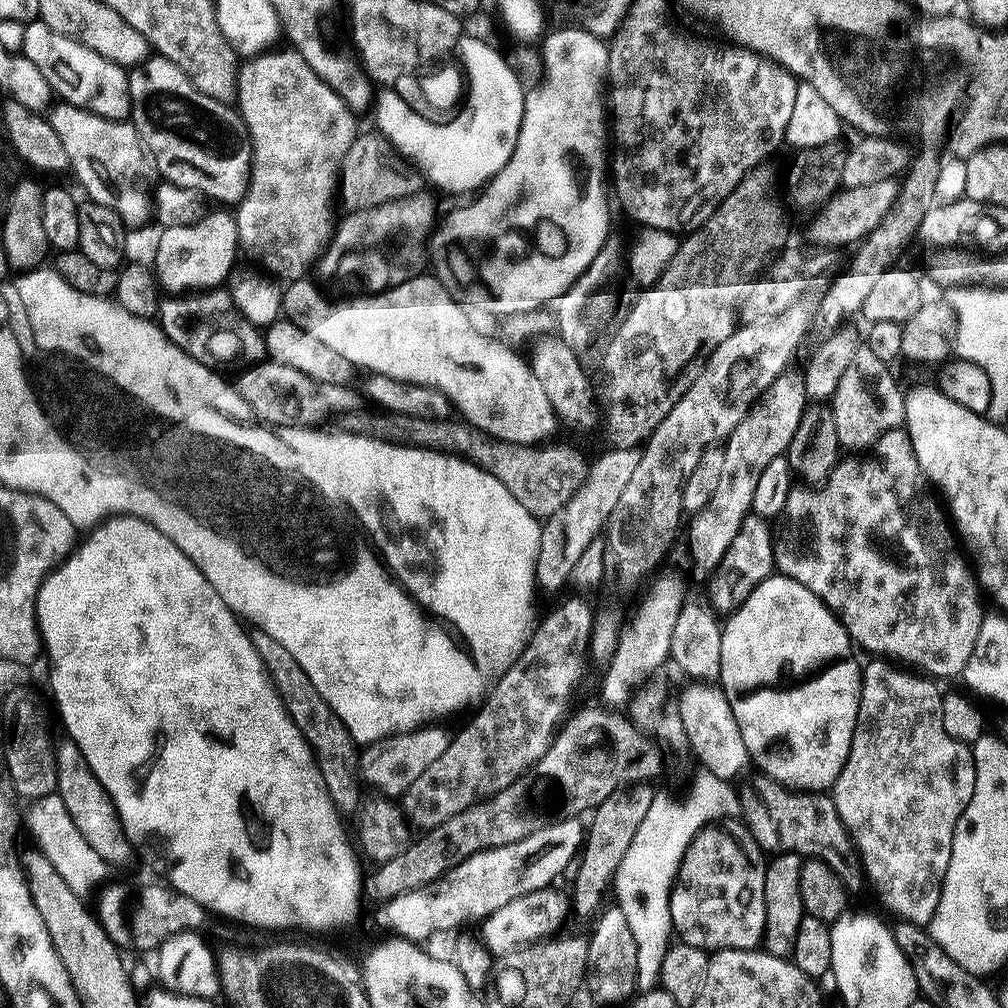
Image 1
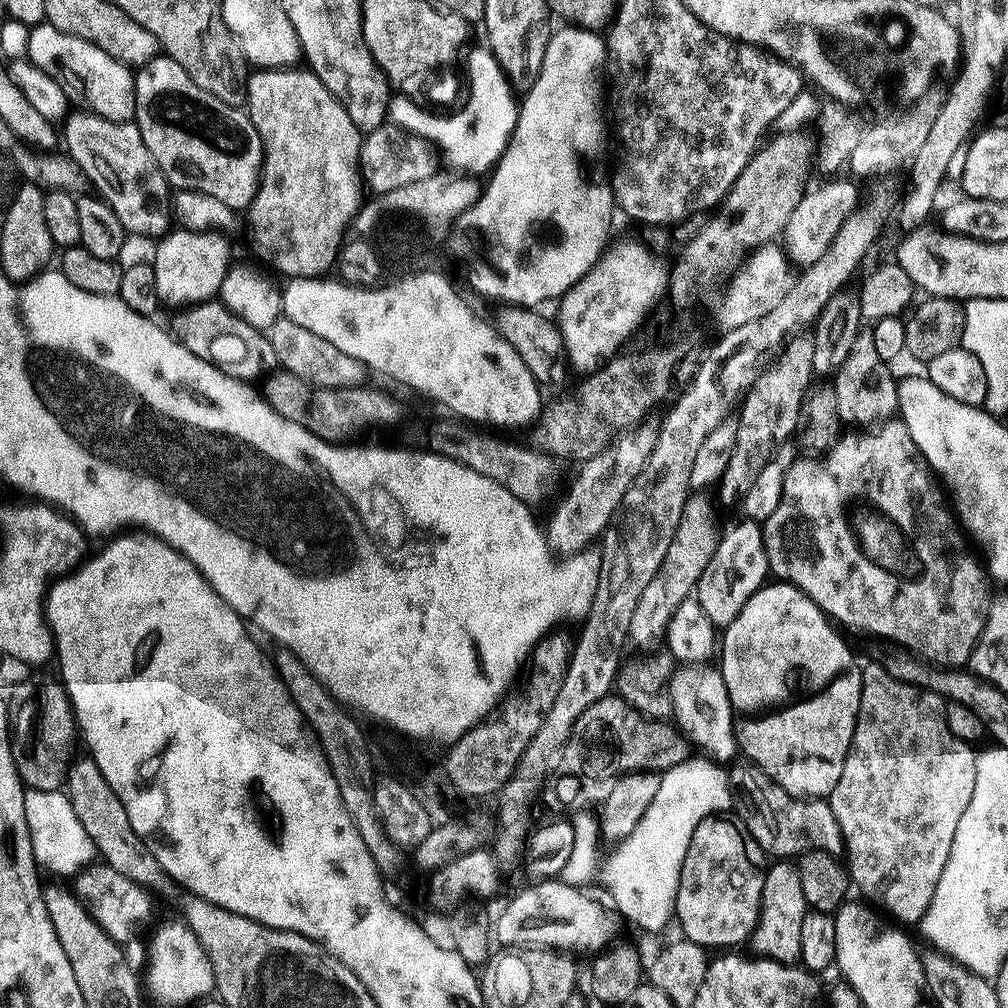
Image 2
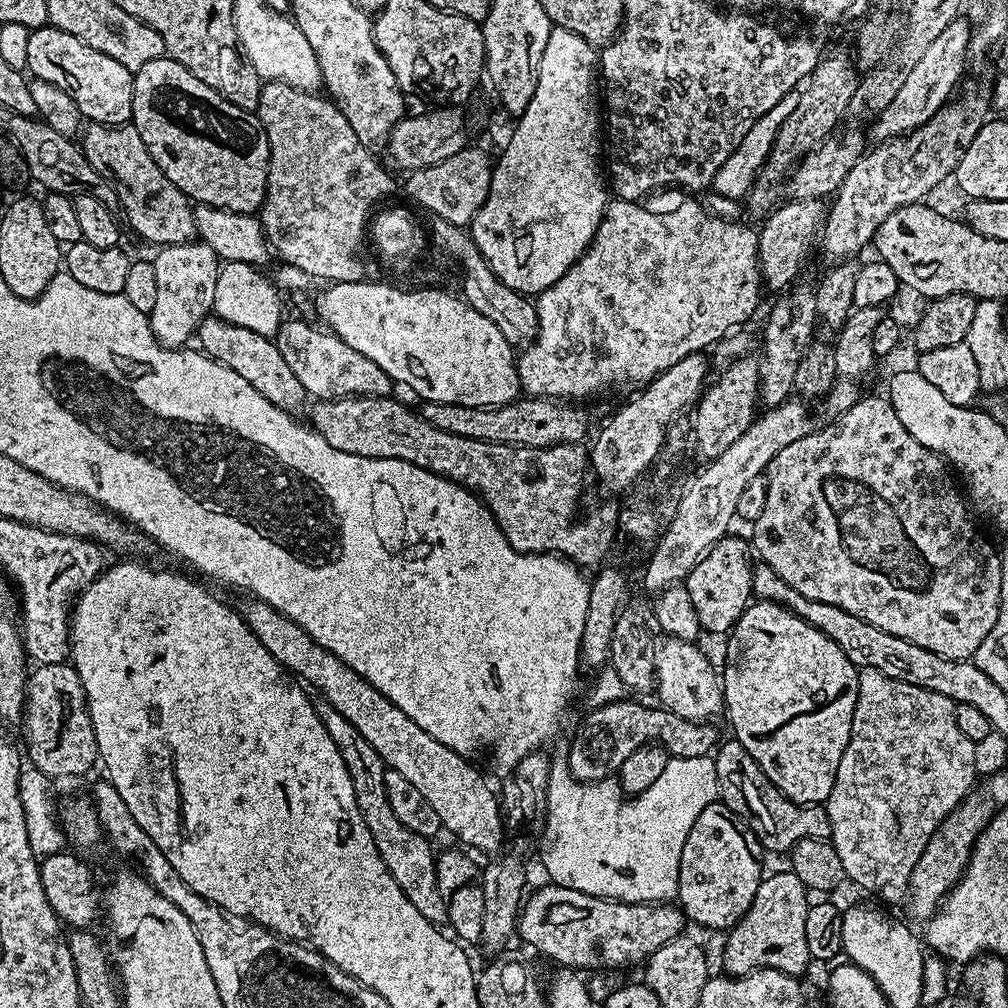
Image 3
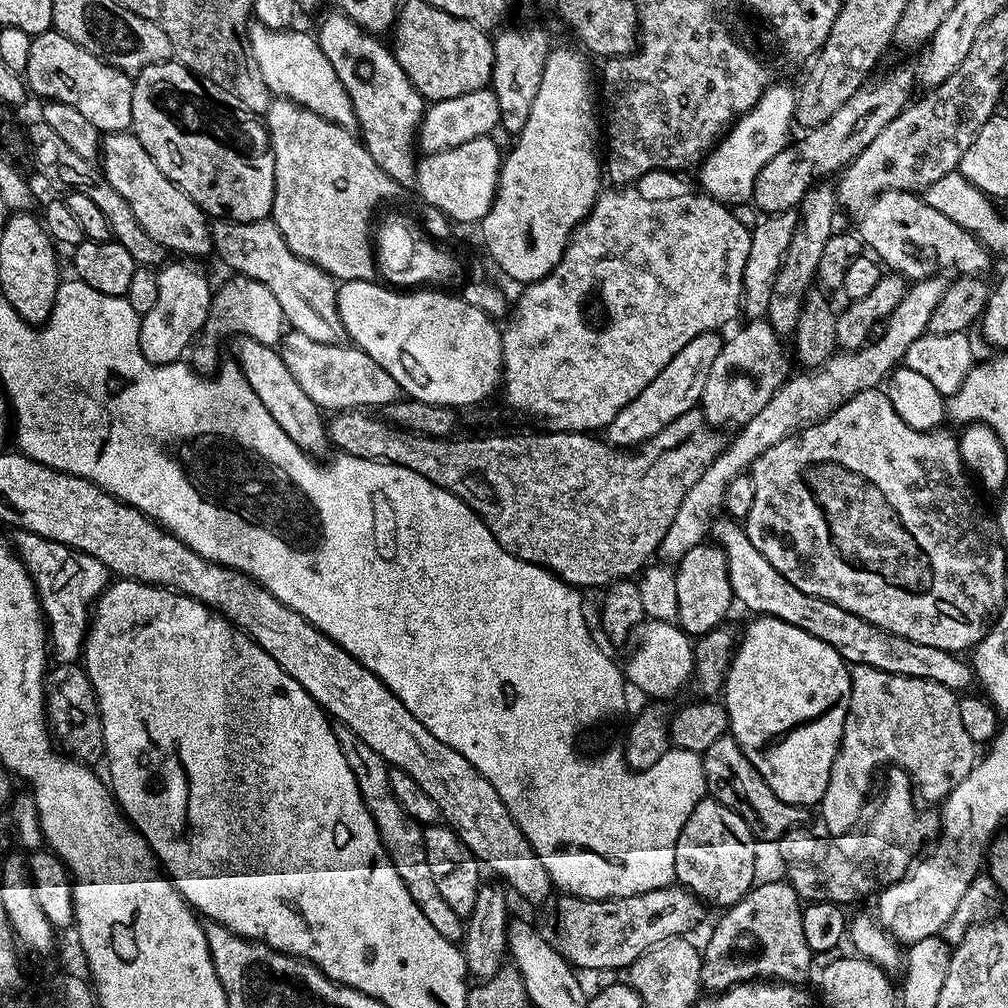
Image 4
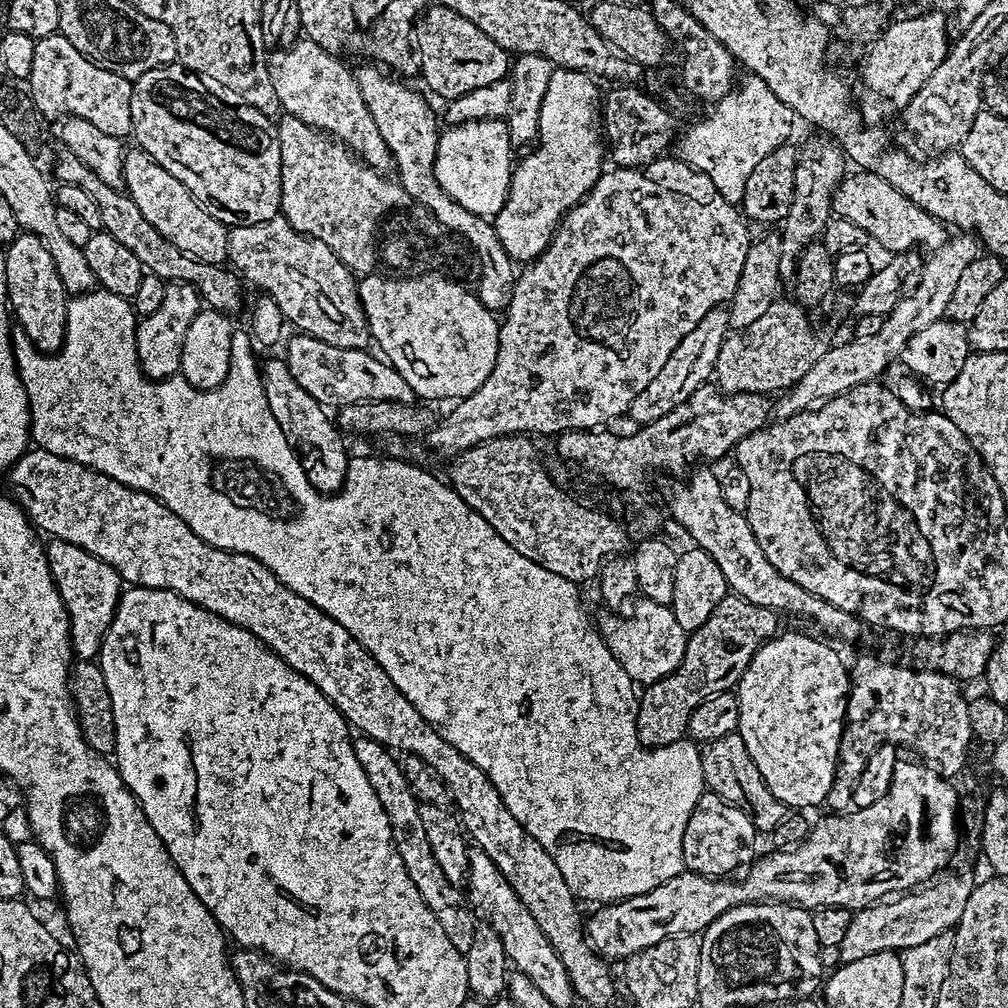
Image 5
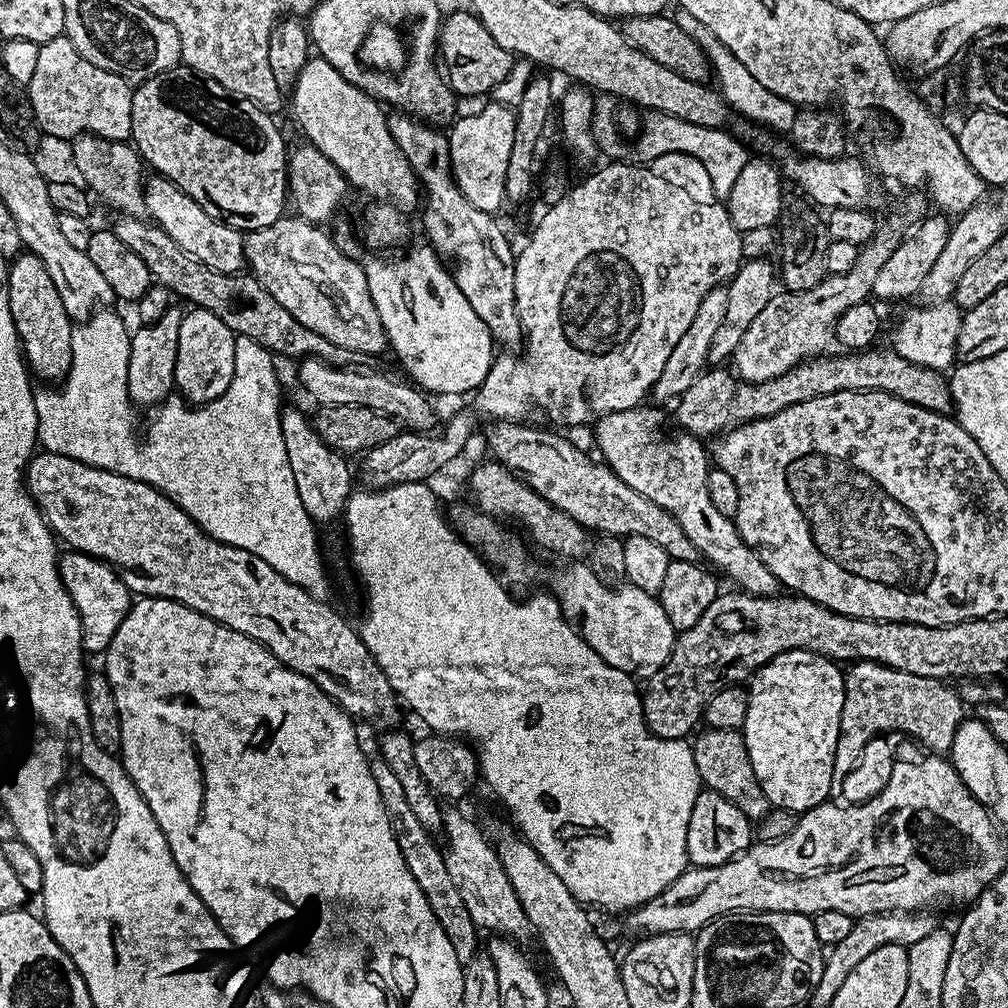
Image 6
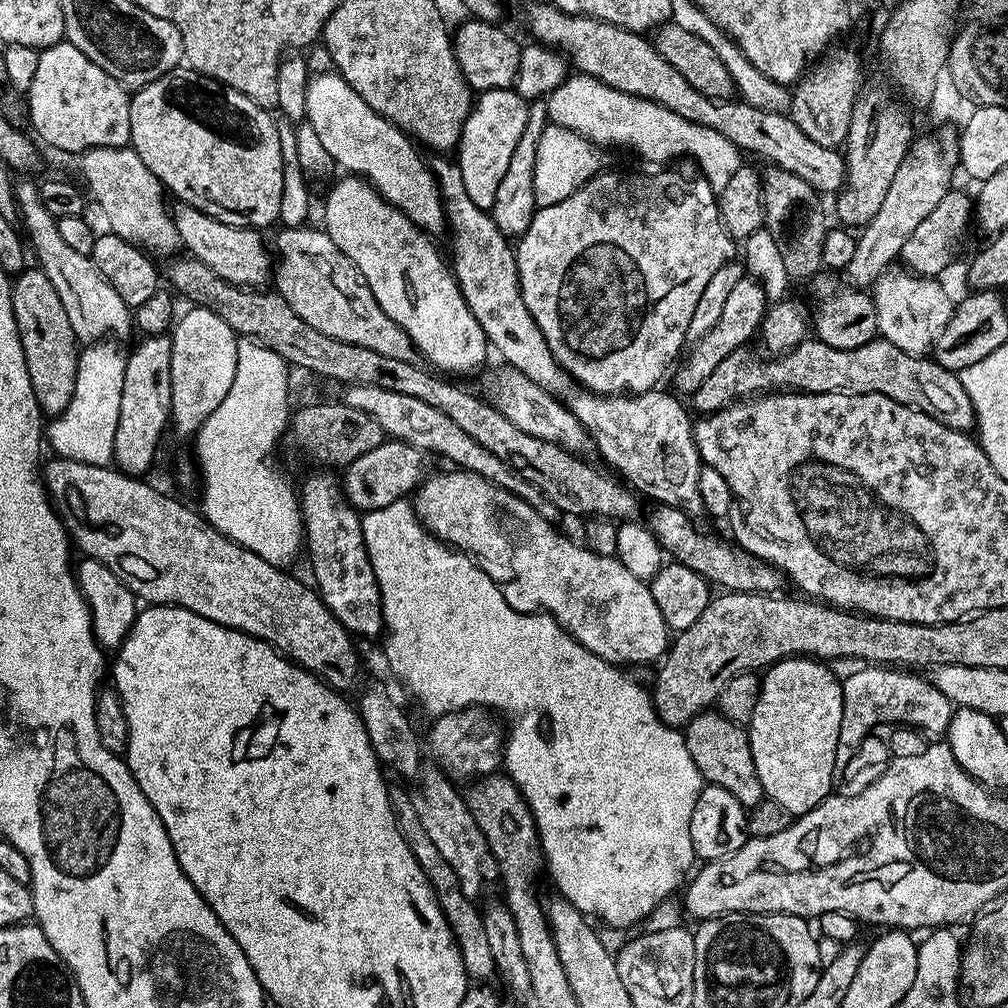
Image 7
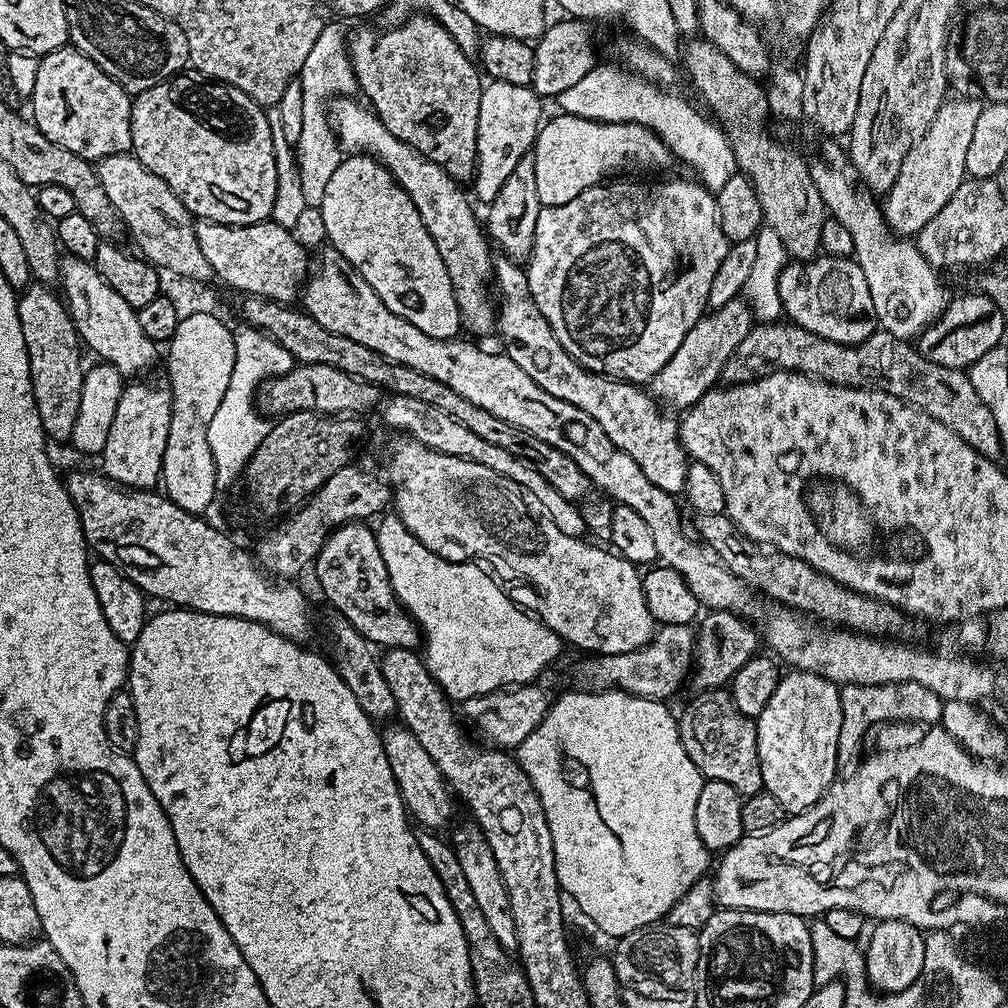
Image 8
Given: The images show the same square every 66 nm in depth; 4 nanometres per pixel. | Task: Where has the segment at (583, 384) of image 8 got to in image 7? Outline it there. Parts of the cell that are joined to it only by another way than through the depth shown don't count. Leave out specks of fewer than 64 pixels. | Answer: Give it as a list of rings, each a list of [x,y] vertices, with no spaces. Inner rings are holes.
[[[448,158],[436,159],[440,160],[431,161],[430,167],[440,185],[440,197],[444,199],[450,228],[456,231],[452,260],[450,256],[452,274],[456,277],[456,287],[464,295],[474,318],[478,318],[478,326],[482,326],[495,355],[497,352],[507,367],[517,368],[530,378],[530,382],[542,386],[542,390],[565,404],[587,429],[595,449],[600,450],[601,456],[617,468],[614,470],[641,497],[649,496],[656,504],[669,504],[693,518],[699,517],[703,509],[699,496],[702,461],[692,437],[694,420],[688,417],[689,409],[684,409],[671,391],[601,394],[577,384],[554,358],[538,322],[534,322],[530,310],[526,310],[516,253],[509,237],[498,230],[491,211],[474,206],[470,194],[466,194],[459,163],[452,161],[451,164]]]

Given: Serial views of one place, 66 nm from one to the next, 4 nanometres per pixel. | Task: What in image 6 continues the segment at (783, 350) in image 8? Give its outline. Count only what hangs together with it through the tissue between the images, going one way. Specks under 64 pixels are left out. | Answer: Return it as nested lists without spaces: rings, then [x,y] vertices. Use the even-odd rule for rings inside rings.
[[[872,346],[865,351],[849,351],[844,354],[846,356],[814,356],[810,360],[803,360],[786,374],[770,378],[761,384],[749,384],[747,380],[741,380],[735,371],[724,366],[709,367],[679,396],[675,405],[676,420],[683,431],[693,436],[715,437],[740,424],[778,414],[778,410],[786,410],[786,406],[794,406],[815,396],[835,392],[889,392],[892,396],[931,412],[948,414],[953,411],[952,389],[944,372],[935,372],[932,368],[906,362],[906,358],[899,356],[891,347],[878,347]]]

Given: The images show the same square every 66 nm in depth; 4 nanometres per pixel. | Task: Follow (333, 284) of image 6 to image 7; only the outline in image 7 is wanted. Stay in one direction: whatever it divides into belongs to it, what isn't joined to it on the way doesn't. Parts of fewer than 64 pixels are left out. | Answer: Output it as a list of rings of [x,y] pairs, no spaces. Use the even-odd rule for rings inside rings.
[[[281,227],[276,236],[276,248],[274,244],[278,257],[274,264],[274,288],[280,297],[290,302],[290,310],[294,310],[302,322],[322,334],[330,334],[330,338],[338,338],[338,342],[354,342],[354,346],[366,346],[366,350],[387,354],[389,358],[416,360],[418,353],[412,339],[382,306],[378,306],[354,262],[334,246],[327,232],[319,227],[308,227]]]

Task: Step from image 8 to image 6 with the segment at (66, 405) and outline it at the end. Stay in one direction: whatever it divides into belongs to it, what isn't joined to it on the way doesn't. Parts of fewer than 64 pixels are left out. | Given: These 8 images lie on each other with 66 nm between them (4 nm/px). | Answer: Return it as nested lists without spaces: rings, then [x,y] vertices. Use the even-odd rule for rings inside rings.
[[[23,251],[8,265],[8,297],[10,298],[10,314],[16,323],[16,332],[20,336],[20,347],[25,361],[33,373],[41,376],[44,382],[60,382],[72,368],[72,329],[74,321],[66,314],[66,306],[62,306],[62,297],[58,294],[58,286],[42,266],[42,258],[33,252]]]

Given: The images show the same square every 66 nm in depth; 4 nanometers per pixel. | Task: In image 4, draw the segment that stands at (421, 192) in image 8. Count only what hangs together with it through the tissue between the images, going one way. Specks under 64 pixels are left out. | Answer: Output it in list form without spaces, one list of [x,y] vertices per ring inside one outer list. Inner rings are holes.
[[[253,23],[248,29],[248,45],[262,74],[262,82],[271,90],[273,97],[293,100],[306,110],[326,118],[330,122],[351,129],[357,123],[352,109],[350,94],[334,72],[334,66],[326,54],[322,54],[315,35],[309,32],[285,30],[273,32],[265,24]]]

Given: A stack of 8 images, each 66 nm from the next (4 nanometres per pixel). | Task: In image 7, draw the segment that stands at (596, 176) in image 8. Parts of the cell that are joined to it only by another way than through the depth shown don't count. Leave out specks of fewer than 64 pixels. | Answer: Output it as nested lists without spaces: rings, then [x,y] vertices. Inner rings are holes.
[[[549,123],[538,138],[538,158],[534,161],[534,198],[537,208],[554,206],[562,198],[570,198],[590,177],[598,175],[605,167],[604,156],[593,141],[580,136],[570,128]]]

